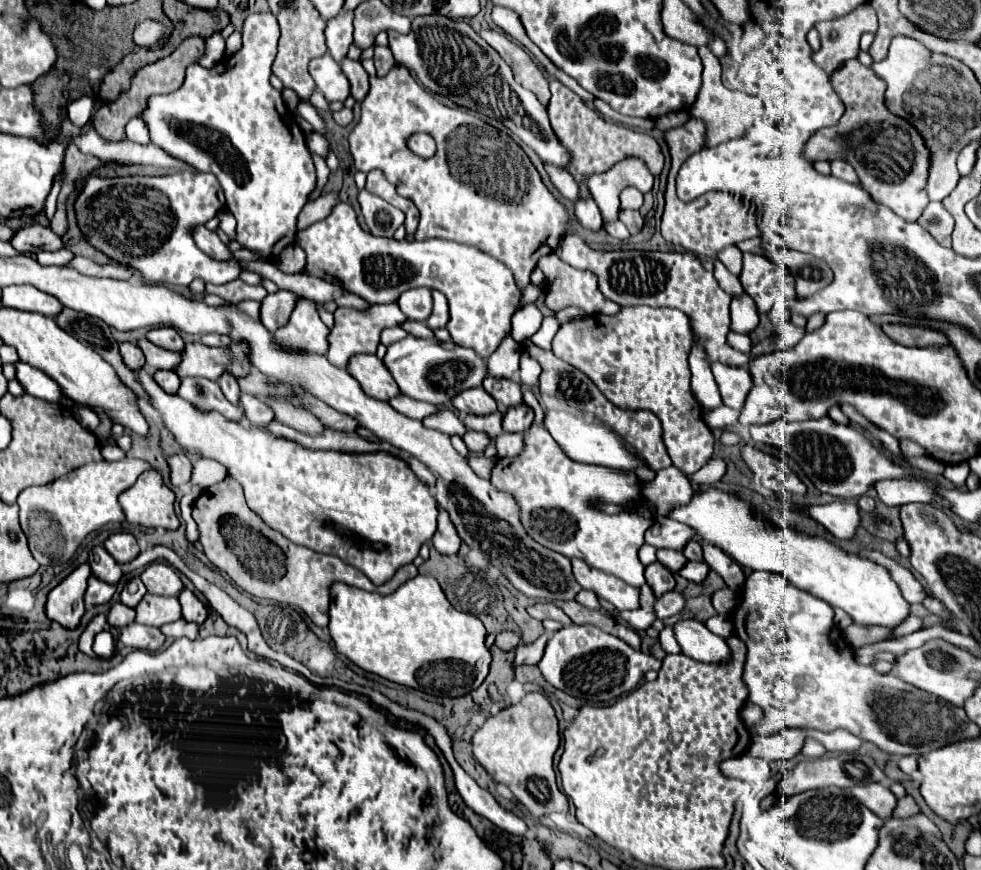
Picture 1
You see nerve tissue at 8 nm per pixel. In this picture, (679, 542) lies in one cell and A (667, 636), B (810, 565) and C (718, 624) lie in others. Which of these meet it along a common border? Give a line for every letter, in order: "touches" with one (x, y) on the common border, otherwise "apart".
A: apart
B: touches (683, 523)
C: apart

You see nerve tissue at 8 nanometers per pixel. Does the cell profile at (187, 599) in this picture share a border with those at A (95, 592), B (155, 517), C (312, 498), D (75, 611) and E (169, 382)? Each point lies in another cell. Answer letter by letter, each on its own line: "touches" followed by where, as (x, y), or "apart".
A: apart
B: apart
C: apart
D: apart
E: apart

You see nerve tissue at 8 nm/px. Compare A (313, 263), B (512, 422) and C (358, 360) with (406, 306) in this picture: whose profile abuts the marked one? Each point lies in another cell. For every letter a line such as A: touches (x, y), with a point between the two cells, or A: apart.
A: touches (412, 288)
B: apart
C: apart

